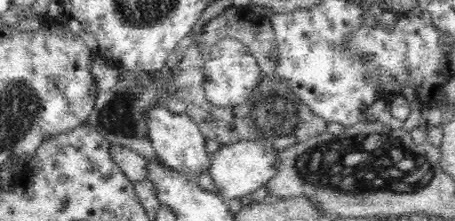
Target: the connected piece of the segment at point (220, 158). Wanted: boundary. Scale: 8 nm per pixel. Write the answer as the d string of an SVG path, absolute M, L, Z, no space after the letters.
M242 140L228 145L219 144L218 149L209 154L209 174L212 177L213 186L216 188L212 192L218 194L218 197L226 205L232 199L254 193L256 189L266 185L266 181L270 181L272 177L276 176L278 172L276 157L278 157L278 153L278 150L270 150L270 148L264 147L260 140Z

